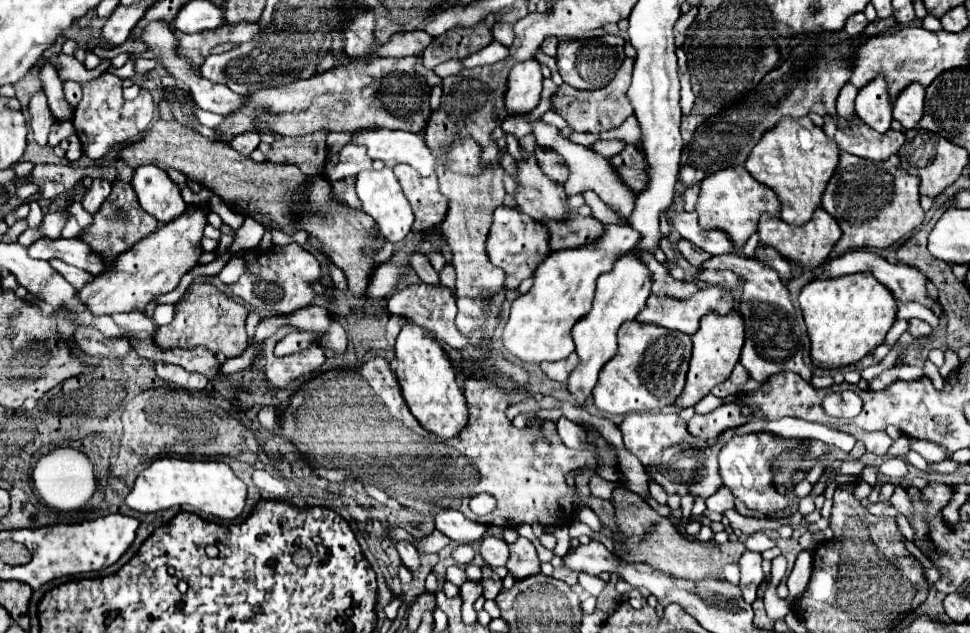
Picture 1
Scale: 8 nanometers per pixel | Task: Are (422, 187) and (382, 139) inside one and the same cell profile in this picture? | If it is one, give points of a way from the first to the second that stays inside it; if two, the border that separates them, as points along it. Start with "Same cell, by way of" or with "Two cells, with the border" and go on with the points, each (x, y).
Two cells, with the border (393, 168), (398, 164), (404, 163), (409, 164), (417, 173), (419, 173), (419, 175), (425, 177), (431, 176), (433, 173), (435, 173)

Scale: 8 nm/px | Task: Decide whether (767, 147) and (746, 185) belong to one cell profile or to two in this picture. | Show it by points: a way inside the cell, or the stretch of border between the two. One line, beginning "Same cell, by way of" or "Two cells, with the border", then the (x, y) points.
Two cells, with the border (744, 165), (744, 168), (758, 182), (762, 182), (762, 184), (765, 184), (776, 193), (779, 200), (779, 217)

